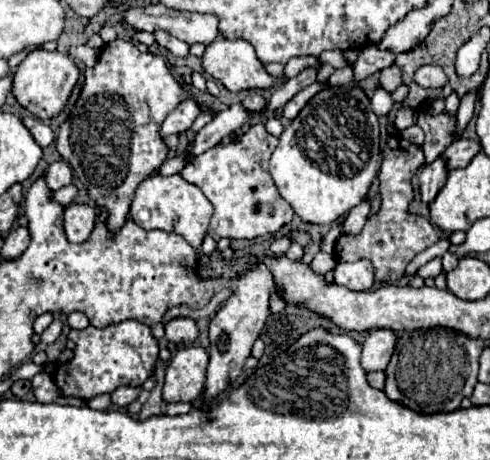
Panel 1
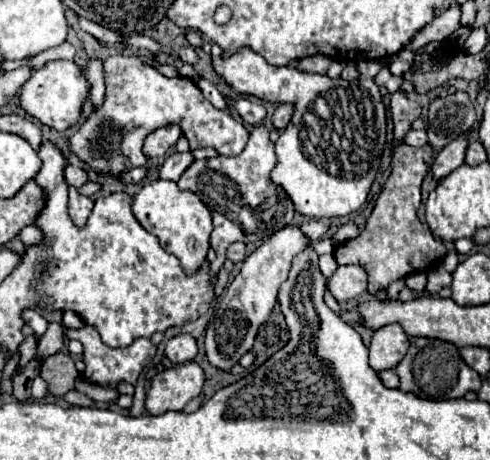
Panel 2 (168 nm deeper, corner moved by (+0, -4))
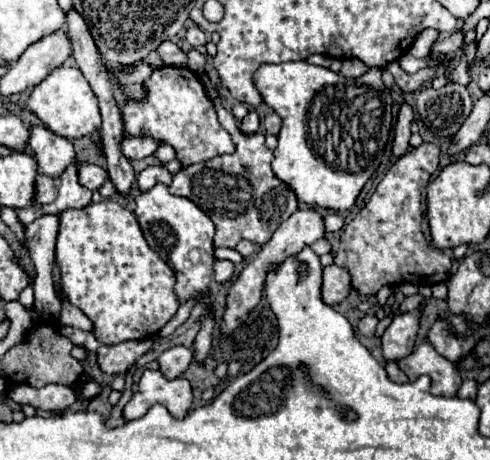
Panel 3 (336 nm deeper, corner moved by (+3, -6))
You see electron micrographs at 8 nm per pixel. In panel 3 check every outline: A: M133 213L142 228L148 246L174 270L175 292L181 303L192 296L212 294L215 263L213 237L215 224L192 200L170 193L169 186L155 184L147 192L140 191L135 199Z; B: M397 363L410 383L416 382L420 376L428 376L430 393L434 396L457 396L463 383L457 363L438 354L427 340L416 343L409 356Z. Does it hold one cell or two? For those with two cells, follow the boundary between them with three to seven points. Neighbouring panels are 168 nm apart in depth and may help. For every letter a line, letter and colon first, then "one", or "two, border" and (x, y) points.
A: one
B: one

